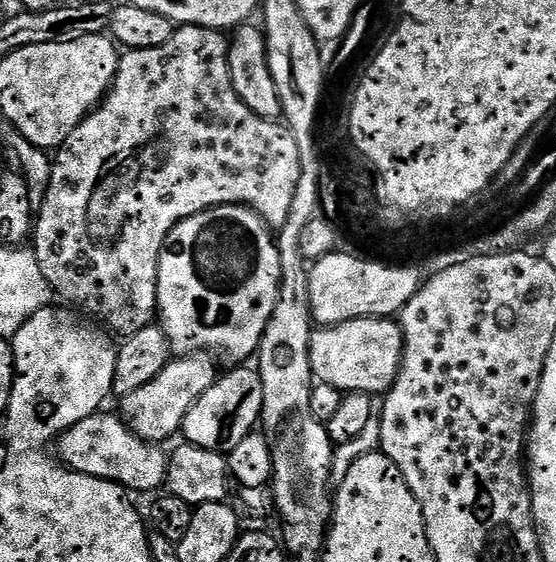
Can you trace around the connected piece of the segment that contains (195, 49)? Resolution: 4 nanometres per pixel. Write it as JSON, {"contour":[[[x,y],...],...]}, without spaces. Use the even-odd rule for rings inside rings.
{"contour":[[[183,26],[174,29],[171,40],[159,44],[157,48],[125,50],[117,59],[117,75],[113,78],[108,94],[101,99],[97,109],[85,115],[84,120],[72,130],[67,140],[62,146],[57,147],[52,155],[51,180],[39,198],[41,211],[36,211],[35,214],[35,225],[31,231],[31,249],[39,260],[39,268],[43,268],[43,276],[47,276],[47,284],[54,295],[65,301],[62,303],[96,320],[106,331],[114,335],[121,334],[120,337],[126,339],[147,328],[154,321],[157,312],[157,257],[163,248],[165,237],[171,232],[171,228],[175,228],[175,224],[204,210],[210,210],[213,206],[248,206],[259,215],[266,226],[284,226],[291,212],[295,188],[299,184],[301,157],[292,134],[285,128],[277,130],[277,125],[276,121],[262,120],[255,116],[255,112],[251,112],[251,108],[247,108],[247,104],[239,100],[229,75],[229,42],[220,30],[208,30],[202,26]]]}

